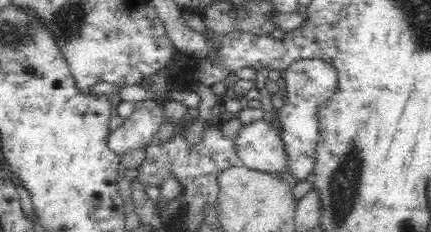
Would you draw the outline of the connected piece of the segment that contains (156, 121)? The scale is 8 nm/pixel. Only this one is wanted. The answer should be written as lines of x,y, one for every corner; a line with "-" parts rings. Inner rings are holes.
143,100
135,104
131,116
124,119
121,126
108,136
108,147
119,156
131,148
146,147
154,142
164,117
163,106
155,100

